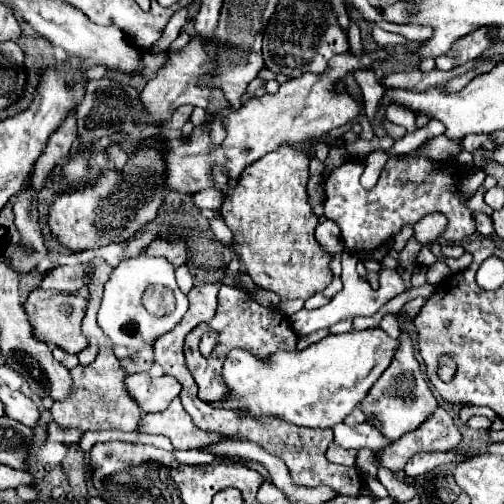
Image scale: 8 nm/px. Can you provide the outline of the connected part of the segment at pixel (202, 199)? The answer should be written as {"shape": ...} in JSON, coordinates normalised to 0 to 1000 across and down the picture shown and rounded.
{"shape":[[[415,373],[415,377],[399,377],[391,385],[379,389],[383,393],[383,405],[391,413],[419,413],[419,417],[431,417],[438,409],[438,389],[435,381],[427,381],[427,373]]]}

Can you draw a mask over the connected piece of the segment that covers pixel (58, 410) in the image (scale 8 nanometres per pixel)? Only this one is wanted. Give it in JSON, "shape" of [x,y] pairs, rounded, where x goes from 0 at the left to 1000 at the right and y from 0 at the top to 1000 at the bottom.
{"shape":[[[185,512],[177,520],[165,520],[169,528],[177,528],[173,552],[177,560],[169,563],[177,575],[177,607],[173,607],[173,623],[165,631],[165,663],[181,683],[196,687],[196,702],[188,710],[188,718],[181,718],[177,726],[149,726],[141,730],[141,750],[149,762],[149,786],[141,786],[141,794],[129,794],[121,802],[105,802],[101,821],[105,833],[125,845],[125,849],[157,849],[157,853],[244,853],[244,857],[268,857],[272,841],[276,841],[276,806],[268,802],[268,794],[260,794],[260,786],[252,786],[252,774],[244,770],[244,730],[236,722],[236,714],[224,702],[224,690],[216,683],[216,675],[208,671],[204,655],[192,643],[192,619],[196,619],[196,603],[200,603],[200,587],[204,587],[204,567],[216,556],[224,528],[216,528],[204,512]]]}

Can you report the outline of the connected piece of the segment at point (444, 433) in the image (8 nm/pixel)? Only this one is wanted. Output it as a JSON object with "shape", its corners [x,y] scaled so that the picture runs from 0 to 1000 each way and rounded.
{"shape":[[[871,806],[863,817],[819,857],[808,857],[792,873],[780,873],[756,897],[756,921],[772,933],[800,933],[804,921],[839,897],[891,897],[915,877],[915,857],[907,853],[899,829]]]}

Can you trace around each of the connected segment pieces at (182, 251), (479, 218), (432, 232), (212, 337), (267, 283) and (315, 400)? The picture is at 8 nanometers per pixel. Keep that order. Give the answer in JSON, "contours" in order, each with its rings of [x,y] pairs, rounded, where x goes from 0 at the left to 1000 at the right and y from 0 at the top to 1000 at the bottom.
{"contours":[[[[304,476],[288,492],[288,508],[319,508],[355,532],[371,512],[371,488],[359,476]]],[[[938,421],[938,433],[942,433],[942,444],[946,444],[946,460],[954,468],[974,468],[978,464],[978,452],[974,452],[974,433],[958,421]]],[[[857,423],[839,431],[821,446],[823,472],[843,484],[843,480],[857,480],[871,472],[887,446],[887,433],[875,423]]],[[[415,655],[415,659],[407,659],[407,663],[403,663],[399,683],[395,683],[395,690],[399,690],[399,702],[403,702],[403,706],[415,706],[415,702],[427,694],[427,687],[431,687],[431,671],[435,671],[435,663],[431,663],[427,655]]],[[[554,294],[554,302],[534,302],[530,310],[522,310],[522,317],[510,317],[480,341],[466,369],[470,389],[450,389],[450,413],[438,413],[446,444],[458,452],[466,476],[454,492],[470,504],[470,512],[486,528],[486,540],[502,552],[510,567],[542,575],[569,595],[609,595],[621,583],[641,579],[661,556],[661,540],[653,532],[657,504],[641,488],[633,488],[621,468],[633,433],[621,425],[609,401],[609,357],[613,310],[589,294]]],[[[732,651],[716,659],[685,659],[685,663],[653,663],[629,683],[609,687],[605,694],[585,698],[546,698],[530,710],[514,710],[510,702],[466,690],[450,702],[442,722],[442,754],[454,778],[454,794],[474,798],[478,817],[494,821],[506,833],[518,829],[554,829],[585,845],[613,845],[613,849],[661,849],[665,841],[681,837],[685,825],[708,810],[748,750],[772,730],[776,706],[788,690],[788,679],[760,659],[756,651]]]]}

